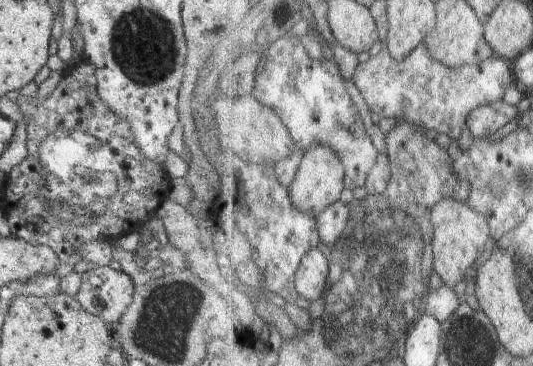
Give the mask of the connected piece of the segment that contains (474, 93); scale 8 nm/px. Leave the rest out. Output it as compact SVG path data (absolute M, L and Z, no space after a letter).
M425 41L403 61L399 61L391 53L390 47L385 44L376 56L359 66L354 81L361 89L368 105L381 117L411 122L419 128L436 129L438 132L446 133L457 140L467 129L471 114L477 108L501 101L507 95L509 87L516 83L517 75L516 70L513 71L513 65L511 65L509 58L498 54L478 64L467 64L460 68L451 67L436 60Z

